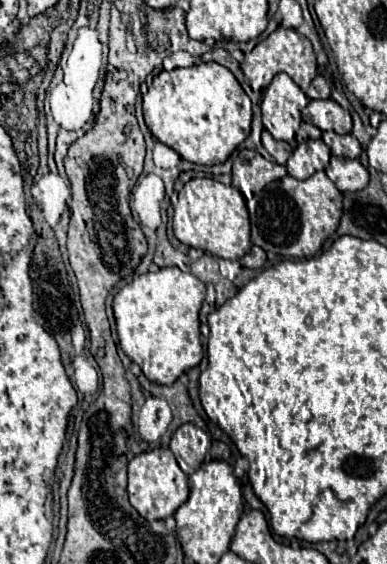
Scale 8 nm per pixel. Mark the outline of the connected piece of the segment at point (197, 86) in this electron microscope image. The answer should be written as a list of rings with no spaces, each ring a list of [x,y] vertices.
[[[202,62],[190,68],[162,70],[154,76],[148,94],[144,96],[144,120],[150,132],[166,146],[174,148],[184,160],[194,164],[222,164],[250,134],[252,103],[234,78],[234,74],[218,62]]]

